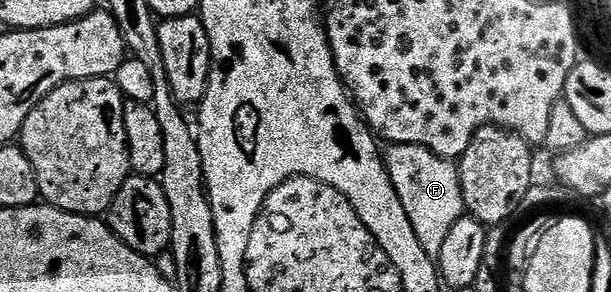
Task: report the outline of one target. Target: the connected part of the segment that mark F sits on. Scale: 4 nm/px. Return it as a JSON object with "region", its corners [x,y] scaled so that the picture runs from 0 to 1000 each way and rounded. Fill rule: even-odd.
{"region":[[[645,490],[635,514],[627,541],[646,634],[646,661],[653,661],[653,688],[673,757],[673,784],[679,784],[679,812],[686,812],[686,839],[692,839],[696,863],[712,880],[725,853],[725,825],[732,825],[738,771],[763,733],[753,582],[736,548],[686,497]]]}

